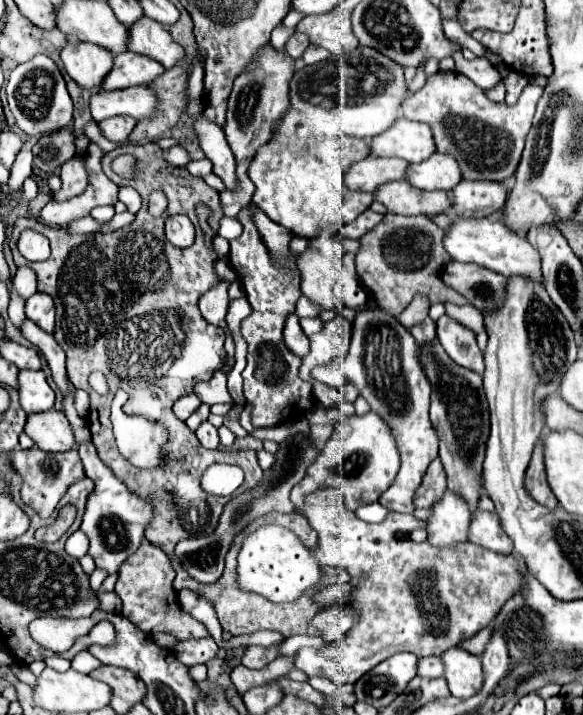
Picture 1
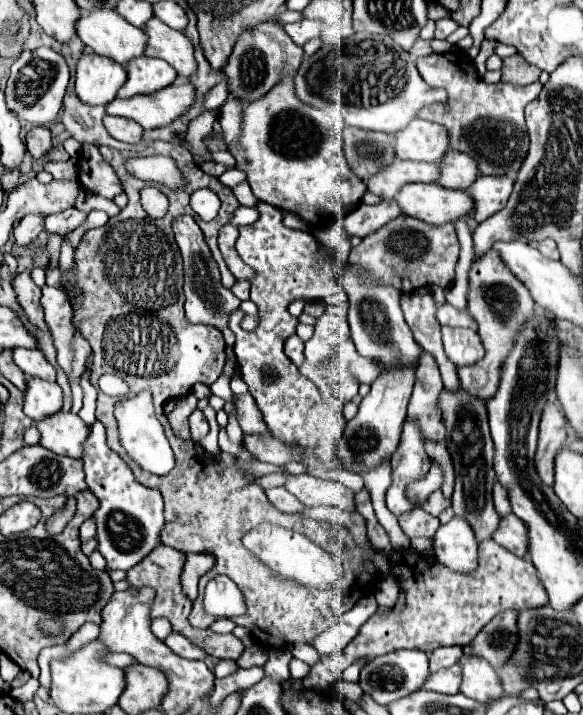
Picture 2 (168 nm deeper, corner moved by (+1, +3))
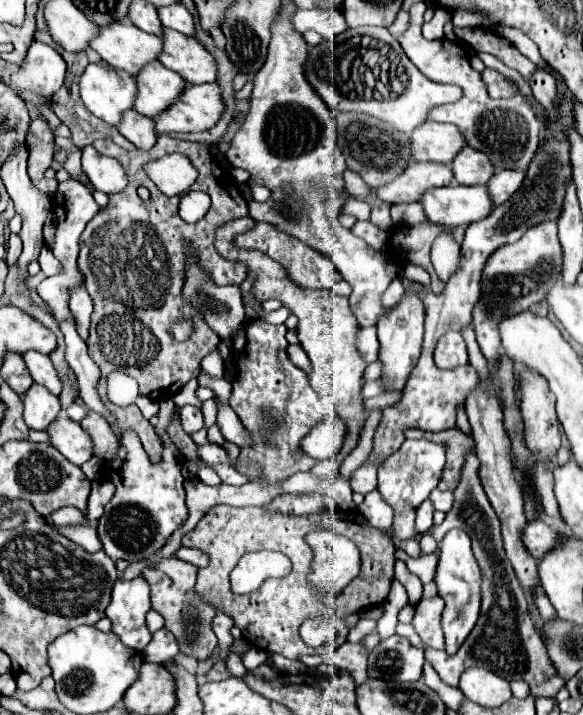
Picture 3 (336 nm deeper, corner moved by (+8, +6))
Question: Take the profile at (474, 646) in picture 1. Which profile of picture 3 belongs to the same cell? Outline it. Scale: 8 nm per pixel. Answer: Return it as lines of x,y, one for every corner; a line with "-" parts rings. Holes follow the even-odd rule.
470,449
470,453
466,455
466,461
462,465
460,483
454,491
454,505
446,513
444,523
434,525
430,529
430,533
436,541
440,541
444,537
444,533
452,527
464,529
470,535
474,557
482,571
480,617
478,617
478,623
474,625
472,633
466,637
466,641
462,643
462,647
458,649
456,655
444,655
444,651
428,649
426,645
422,645
422,649
426,653
426,659
432,663
432,667
436,669
436,673
440,675
440,679
446,685
456,687
462,671
472,665
478,665
478,667
494,671
496,675
500,675
508,681
512,681
512,679
526,681
530,685
530,695
534,699
554,697
560,691
560,687
564,685
564,681
560,681
560,677
552,669
552,663
548,661
548,655
544,649
544,643
528,615
528,601
526,601
524,589
522,589
520,581
516,579
516,573
514,573
510,561
506,559
506,553
502,547
502,537
500,537
500,521
484,493
484,487
478,477
478,469
480,469
480,459
476,457
476,451

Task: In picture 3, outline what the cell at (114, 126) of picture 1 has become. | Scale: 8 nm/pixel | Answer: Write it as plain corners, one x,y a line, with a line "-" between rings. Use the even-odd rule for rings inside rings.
130,109
128,113
124,113
124,117
122,117
120,125
116,125
116,129
130,143
134,143
138,149
144,149
144,151
150,149
156,143
156,139
158,139
152,121
148,117
144,117
144,115
136,113
134,109

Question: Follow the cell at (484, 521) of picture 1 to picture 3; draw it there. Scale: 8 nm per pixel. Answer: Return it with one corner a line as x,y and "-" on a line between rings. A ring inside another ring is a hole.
542,519
528,521
520,535
524,547
534,559
540,559
546,551
550,551
552,545
556,543
556,537
558,537
558,529
552,525
546,525

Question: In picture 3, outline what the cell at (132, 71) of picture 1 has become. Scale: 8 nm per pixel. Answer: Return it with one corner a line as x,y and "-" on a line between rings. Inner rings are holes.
160,61
144,65
134,79
138,87
134,109
146,117
170,107
184,89
180,75
172,73
172,69
166,69

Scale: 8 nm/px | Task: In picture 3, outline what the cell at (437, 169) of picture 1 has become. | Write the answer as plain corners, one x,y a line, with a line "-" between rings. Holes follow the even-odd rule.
464,147
450,165
454,181
458,185
484,185
494,173
494,167
490,165
488,157
470,147

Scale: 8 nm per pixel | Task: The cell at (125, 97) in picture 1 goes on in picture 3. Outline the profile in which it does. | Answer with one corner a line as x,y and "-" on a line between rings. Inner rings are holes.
216,83
186,85
180,101
172,109
164,109
160,117
152,117
156,133
170,131
204,131
210,129
224,111
220,89

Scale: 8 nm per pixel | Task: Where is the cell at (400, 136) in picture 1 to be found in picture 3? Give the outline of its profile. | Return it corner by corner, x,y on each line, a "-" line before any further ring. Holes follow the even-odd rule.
424,121
410,133
411,161
450,163
464,145
464,137
454,125

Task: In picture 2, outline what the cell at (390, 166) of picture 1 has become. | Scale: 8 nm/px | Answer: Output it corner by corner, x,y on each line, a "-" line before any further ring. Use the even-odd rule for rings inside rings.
395,160
391,168
377,172
369,182
367,190
381,196
383,200
393,200
405,184
411,182
437,182
441,170
437,164
427,162
411,162
411,160

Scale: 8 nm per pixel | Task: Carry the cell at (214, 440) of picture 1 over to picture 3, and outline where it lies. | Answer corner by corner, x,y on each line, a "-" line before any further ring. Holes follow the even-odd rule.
184,405
180,409
180,417
182,417
182,429
190,435
190,433
196,433
198,429
204,427
204,417
202,417
202,411
192,407
192,405

